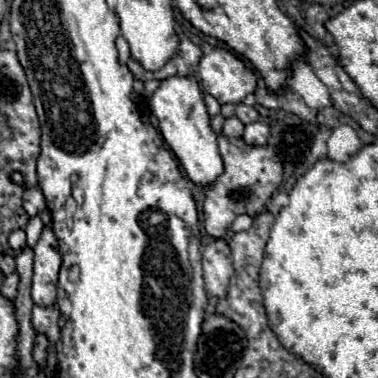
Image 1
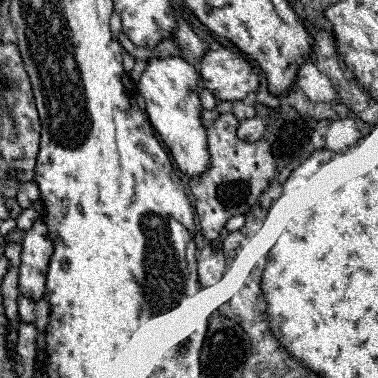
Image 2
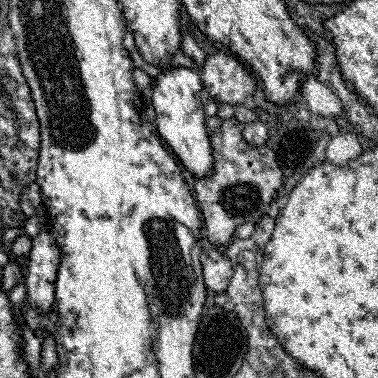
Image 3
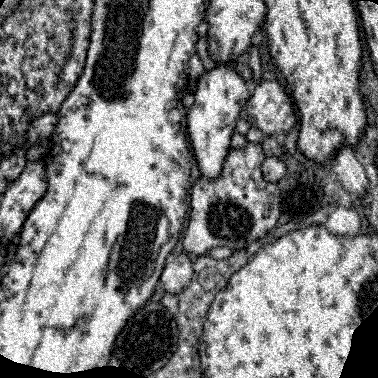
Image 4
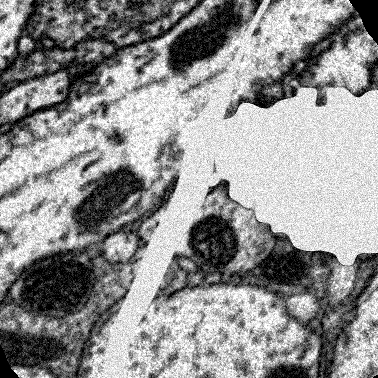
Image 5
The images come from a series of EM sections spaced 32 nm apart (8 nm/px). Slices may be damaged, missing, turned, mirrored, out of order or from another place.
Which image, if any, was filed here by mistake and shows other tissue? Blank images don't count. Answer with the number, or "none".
none

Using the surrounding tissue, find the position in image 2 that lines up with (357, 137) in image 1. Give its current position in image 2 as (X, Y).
(357, 127)

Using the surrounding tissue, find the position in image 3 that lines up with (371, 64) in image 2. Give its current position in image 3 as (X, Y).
(372, 76)

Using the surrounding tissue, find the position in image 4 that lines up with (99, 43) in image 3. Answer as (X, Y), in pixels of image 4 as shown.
(173, 18)

